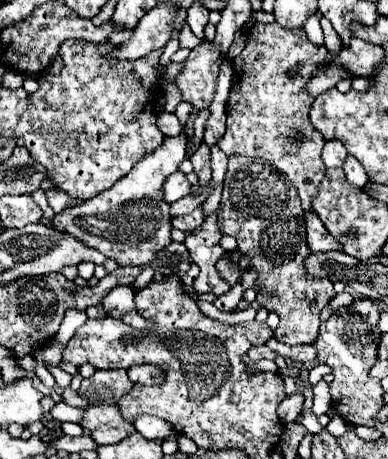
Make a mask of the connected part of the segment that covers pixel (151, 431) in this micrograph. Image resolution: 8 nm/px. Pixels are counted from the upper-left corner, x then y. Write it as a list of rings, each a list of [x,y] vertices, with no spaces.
[[[141,415],[135,419],[135,429],[147,437],[147,439],[157,439],[157,441],[163,441],[167,437],[171,437],[175,433],[173,425],[169,421],[159,421],[157,417],[151,417],[151,415]]]

